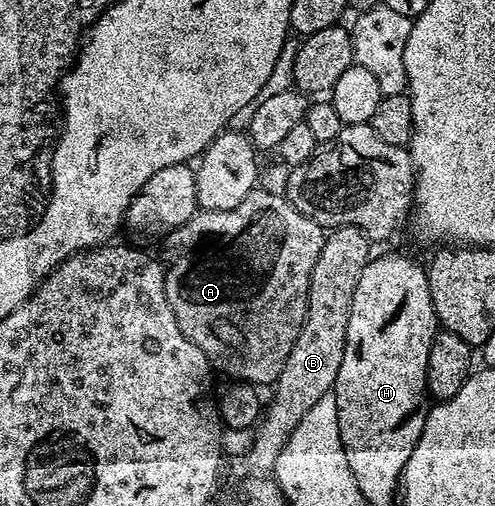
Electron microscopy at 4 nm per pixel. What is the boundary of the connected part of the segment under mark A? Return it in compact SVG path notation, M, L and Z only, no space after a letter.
M257 189L251 191L234 209L222 209L221 211L201 211L190 217L178 229L174 229L163 240L164 255L164 284L166 285L166 301L170 301L170 309L178 321L178 329L188 336L202 353L206 353L208 362L212 364L217 372L225 371L236 381L243 381L253 385L260 383L275 384L276 379L282 373L282 365L286 365L286 357L290 357L290 349L294 349L294 341L298 341L298 333L304 324L306 309L308 308L308 290L310 289L310 277L314 273L314 263L318 261L318 253L322 253L324 244L325 228L319 227L310 217L306 217L294 205L289 203L283 194L275 195L272 191Z

